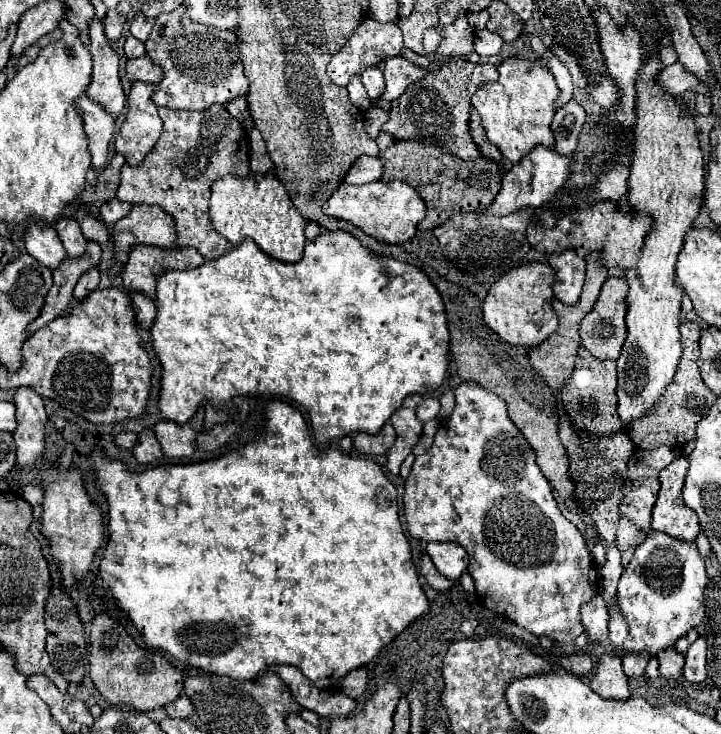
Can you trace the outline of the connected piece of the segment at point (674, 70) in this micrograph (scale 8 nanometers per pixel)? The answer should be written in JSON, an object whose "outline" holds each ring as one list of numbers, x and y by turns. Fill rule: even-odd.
{"outline":[[675,62,671,66,665,66,661,70,661,74,659,74,659,80,661,80,659,84,665,86,665,90,669,94,675,94,675,96,679,96,679,94,695,88,701,82,695,74,689,74,679,62]]}

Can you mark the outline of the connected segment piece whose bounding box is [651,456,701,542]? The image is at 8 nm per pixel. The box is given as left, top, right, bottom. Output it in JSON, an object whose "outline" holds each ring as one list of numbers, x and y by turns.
{"outline":[[683,456,673,460,667,468,661,470,659,474,661,490,653,506,651,528,661,530,677,540,695,542,697,534,701,532,701,526,697,514,693,514,693,510,689,510,681,498,685,474,687,474,687,458]]}

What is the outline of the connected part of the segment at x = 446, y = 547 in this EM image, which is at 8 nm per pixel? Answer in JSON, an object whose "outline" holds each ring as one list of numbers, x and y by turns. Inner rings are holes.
{"outline":[[431,542,427,544,427,554,433,560,435,568,449,580,457,582,459,576,467,570,469,564,469,554,463,546,459,544,443,544,443,542]]}

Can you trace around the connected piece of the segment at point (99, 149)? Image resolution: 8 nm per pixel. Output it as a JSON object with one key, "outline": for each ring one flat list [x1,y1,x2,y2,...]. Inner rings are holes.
{"outline":[[85,94,81,98,77,98,73,102,73,106,81,114,81,120,83,120,83,130,89,140,93,168,103,168,107,164,109,142,113,138,115,120,99,104,85,98]]}

